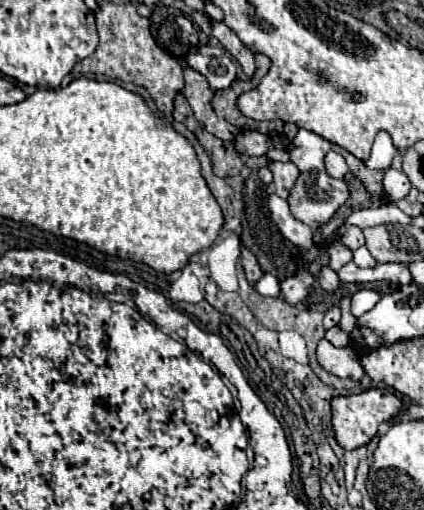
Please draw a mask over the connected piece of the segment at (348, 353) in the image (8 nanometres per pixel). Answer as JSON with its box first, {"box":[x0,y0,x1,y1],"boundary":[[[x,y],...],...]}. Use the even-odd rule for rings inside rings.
{"box":[317,338,365,380],"boundary":[[[325,338],[317,344],[317,362],[321,364],[321,368],[339,378],[361,380],[365,376],[365,370],[351,348],[335,348]]]}

